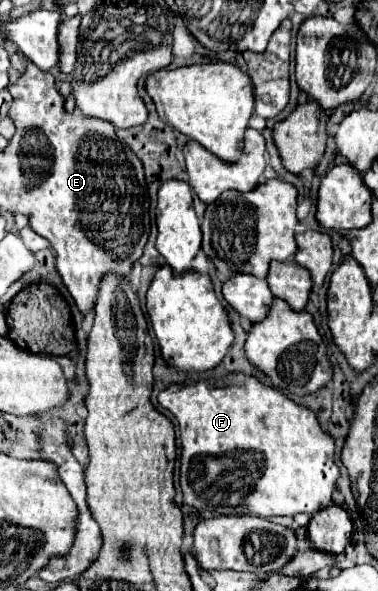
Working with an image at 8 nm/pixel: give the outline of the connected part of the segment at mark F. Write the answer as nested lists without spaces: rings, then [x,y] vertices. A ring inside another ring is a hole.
[[[230,373],[218,381],[200,379],[194,383],[170,385],[158,395],[158,403],[168,409],[180,429],[180,487],[184,503],[214,515],[314,515],[332,503],[332,493],[340,477],[334,463],[334,439],[326,433],[312,409],[294,403],[282,391],[260,383],[252,375]]]

